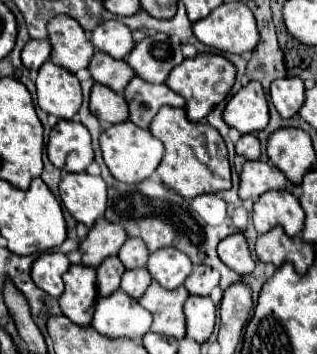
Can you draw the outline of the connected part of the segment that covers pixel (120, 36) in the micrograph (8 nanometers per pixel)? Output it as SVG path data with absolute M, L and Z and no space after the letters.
M116 19L100 23L92 31L90 41L92 41L92 45L98 51L104 51L104 53L108 53L114 59L124 59L132 51L132 47L134 47L130 29L124 23L116 21Z

